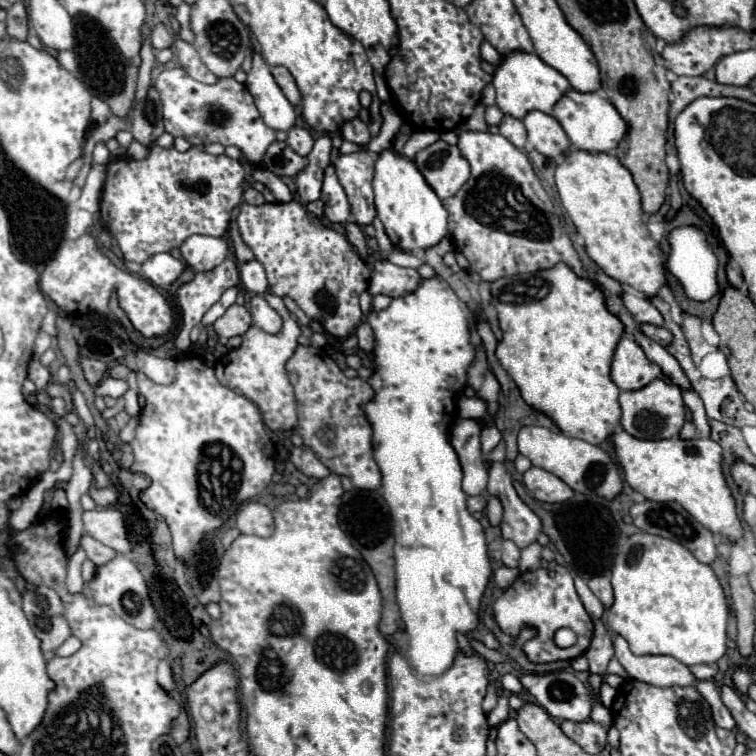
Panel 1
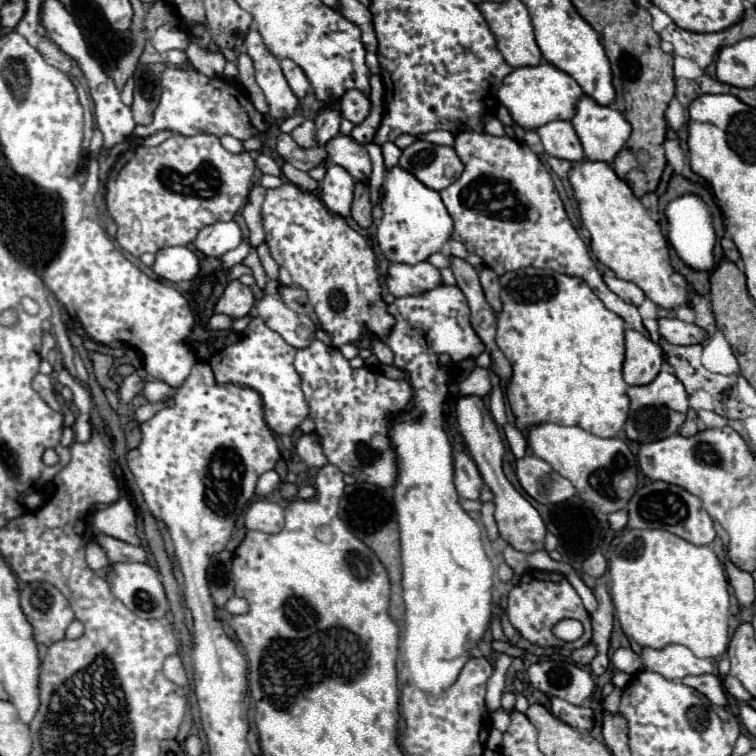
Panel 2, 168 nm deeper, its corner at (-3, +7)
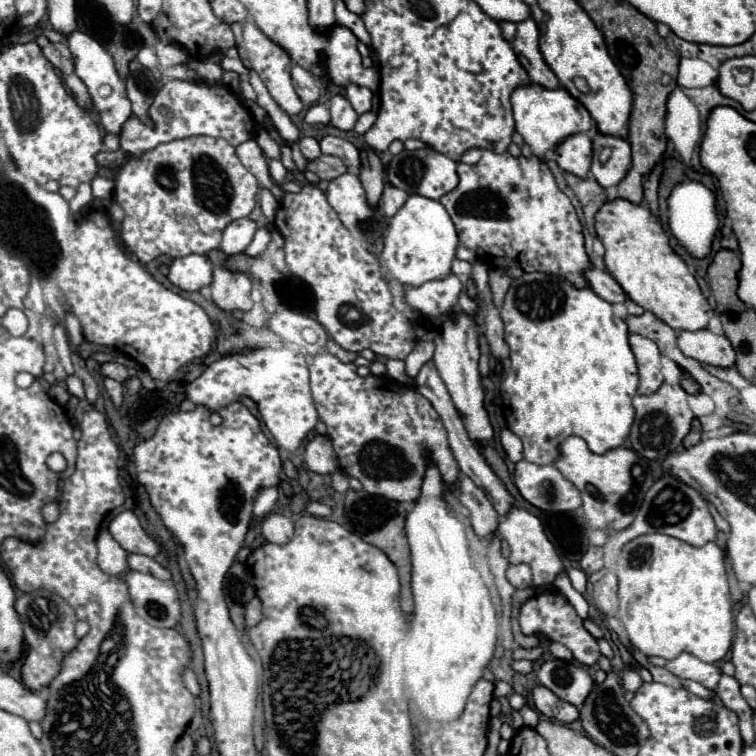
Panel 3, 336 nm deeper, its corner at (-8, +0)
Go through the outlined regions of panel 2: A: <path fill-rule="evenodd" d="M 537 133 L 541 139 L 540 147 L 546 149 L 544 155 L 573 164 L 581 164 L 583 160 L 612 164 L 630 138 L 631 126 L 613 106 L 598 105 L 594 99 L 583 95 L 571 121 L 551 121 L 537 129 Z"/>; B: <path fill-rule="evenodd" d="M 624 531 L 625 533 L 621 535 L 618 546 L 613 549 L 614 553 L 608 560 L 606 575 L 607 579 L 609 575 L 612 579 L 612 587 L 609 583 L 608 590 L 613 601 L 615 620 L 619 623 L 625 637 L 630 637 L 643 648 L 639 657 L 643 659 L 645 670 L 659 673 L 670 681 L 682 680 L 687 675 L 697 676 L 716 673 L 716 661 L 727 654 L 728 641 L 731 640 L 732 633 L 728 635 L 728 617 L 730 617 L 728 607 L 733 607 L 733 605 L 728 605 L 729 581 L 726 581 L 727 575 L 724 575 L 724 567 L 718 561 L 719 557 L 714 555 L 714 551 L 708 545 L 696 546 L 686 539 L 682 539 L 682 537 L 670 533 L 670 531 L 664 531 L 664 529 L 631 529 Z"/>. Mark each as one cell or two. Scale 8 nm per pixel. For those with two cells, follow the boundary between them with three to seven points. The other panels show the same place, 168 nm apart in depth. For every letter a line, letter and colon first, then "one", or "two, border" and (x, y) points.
A: two, border (570, 121), (581, 143), (585, 159)
B: two, border (643, 648), (662, 648), (670, 643), (684, 644), (697, 656), (710, 658), (715, 661)

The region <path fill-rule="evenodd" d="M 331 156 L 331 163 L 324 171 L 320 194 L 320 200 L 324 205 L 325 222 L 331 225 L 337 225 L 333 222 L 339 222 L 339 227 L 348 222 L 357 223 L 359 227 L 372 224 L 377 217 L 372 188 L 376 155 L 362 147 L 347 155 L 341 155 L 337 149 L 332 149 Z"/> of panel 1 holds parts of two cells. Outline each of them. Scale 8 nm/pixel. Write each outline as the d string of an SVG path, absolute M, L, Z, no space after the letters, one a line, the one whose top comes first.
M362 147L347 155L332 149L331 156L331 164L349 201L351 222L359 227L372 224L377 217L372 188L376 155Z
M329 164L324 171L324 179L320 200L324 205L324 220L327 224L337 225L333 222L339 222L340 226L351 222L351 210L345 190L337 179L335 167Z

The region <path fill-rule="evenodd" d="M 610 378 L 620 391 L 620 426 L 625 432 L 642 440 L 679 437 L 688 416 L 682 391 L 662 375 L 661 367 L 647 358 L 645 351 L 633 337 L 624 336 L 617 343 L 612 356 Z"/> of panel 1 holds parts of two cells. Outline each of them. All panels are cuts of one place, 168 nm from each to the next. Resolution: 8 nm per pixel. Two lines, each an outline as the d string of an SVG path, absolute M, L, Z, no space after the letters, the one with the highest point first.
M622 337L612 356L610 378L619 391L633 391L662 377L658 364L651 362L633 337Z
M664 376L655 378L639 390L620 391L618 401L622 412L620 426L631 436L642 440L679 437L681 427L688 416L682 391Z

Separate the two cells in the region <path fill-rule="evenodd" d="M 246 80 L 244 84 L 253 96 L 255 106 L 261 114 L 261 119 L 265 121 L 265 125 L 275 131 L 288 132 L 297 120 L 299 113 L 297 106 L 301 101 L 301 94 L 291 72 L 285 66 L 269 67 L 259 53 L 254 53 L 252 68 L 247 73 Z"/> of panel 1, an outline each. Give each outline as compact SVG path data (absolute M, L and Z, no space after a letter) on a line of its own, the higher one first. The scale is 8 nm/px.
M259 53L253 55L252 68L246 80L244 84L253 96L265 125L275 131L288 132L297 120L298 108L284 96L271 75L269 65Z
M285 66L270 67L271 75L275 79L276 84L281 88L284 96L287 97L289 103L298 106L301 101L301 94L297 88L297 83L293 79L291 72L285 68Z

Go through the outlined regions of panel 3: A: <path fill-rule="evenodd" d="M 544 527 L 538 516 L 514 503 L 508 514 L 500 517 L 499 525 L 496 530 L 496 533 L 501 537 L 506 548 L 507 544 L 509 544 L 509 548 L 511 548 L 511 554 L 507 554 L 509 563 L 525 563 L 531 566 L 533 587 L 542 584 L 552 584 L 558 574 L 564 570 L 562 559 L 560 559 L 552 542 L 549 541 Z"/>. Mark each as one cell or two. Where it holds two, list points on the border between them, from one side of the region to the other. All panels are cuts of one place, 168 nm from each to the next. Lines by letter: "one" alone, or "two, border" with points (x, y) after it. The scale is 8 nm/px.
A: one

